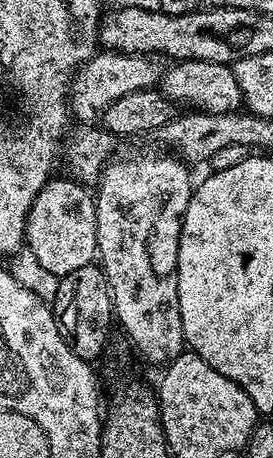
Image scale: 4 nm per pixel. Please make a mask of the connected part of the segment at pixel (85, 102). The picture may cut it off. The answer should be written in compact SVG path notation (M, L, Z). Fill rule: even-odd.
M101 50L92 56L85 65L78 68L71 80L71 112L74 117L82 116L82 121L93 122L99 114L104 114L107 106L131 90L150 87L163 76L163 64L160 59L139 52L115 52Z

